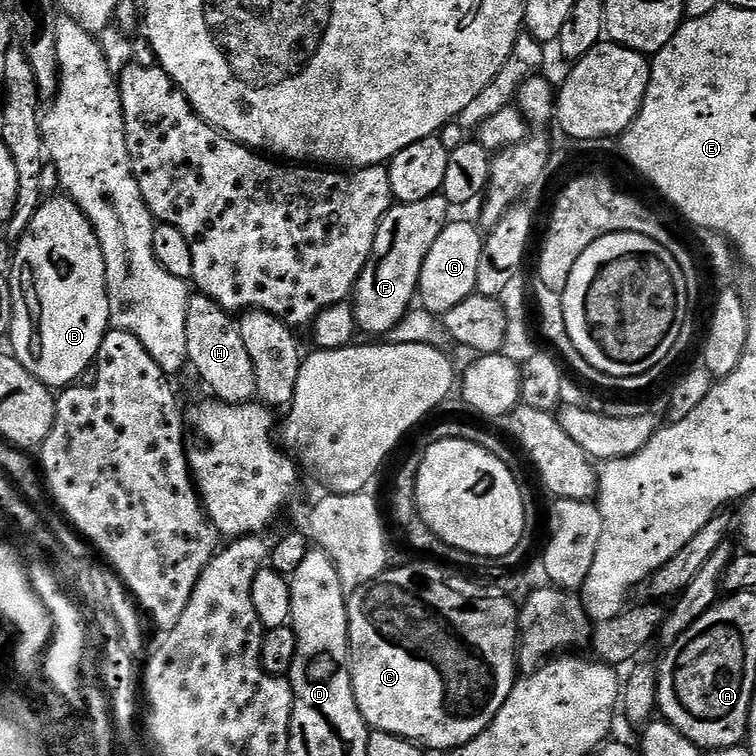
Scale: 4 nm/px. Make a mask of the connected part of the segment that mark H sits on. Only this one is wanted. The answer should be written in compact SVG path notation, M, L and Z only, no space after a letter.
M189 295L186 306L186 350L190 368L200 375L215 399L227 404L246 404L256 400L254 362L250 362L250 354L246 354L240 325L209 296Z

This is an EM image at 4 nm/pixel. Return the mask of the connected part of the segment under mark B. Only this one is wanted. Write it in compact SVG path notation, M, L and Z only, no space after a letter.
M56 194L43 201L14 250L10 271L14 302L11 355L34 378L53 390L63 390L93 367L102 338L110 330L102 246L79 206Z

